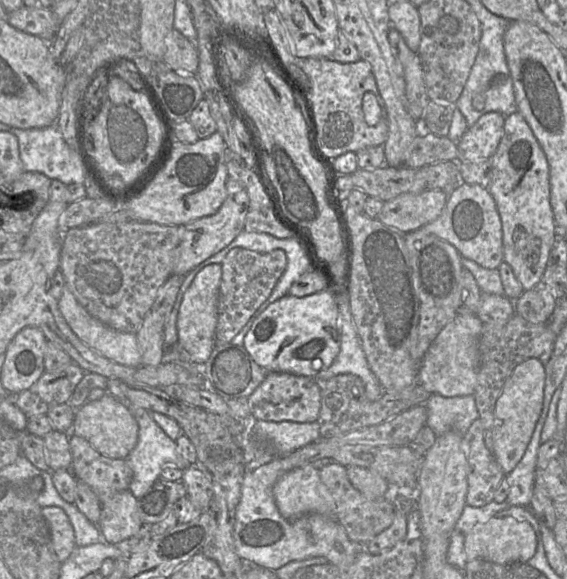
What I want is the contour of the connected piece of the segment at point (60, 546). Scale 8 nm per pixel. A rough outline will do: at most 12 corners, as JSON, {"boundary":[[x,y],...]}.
{"boundary":[[42,507],[60,562],[77,547],[73,526],[60,507]]}

